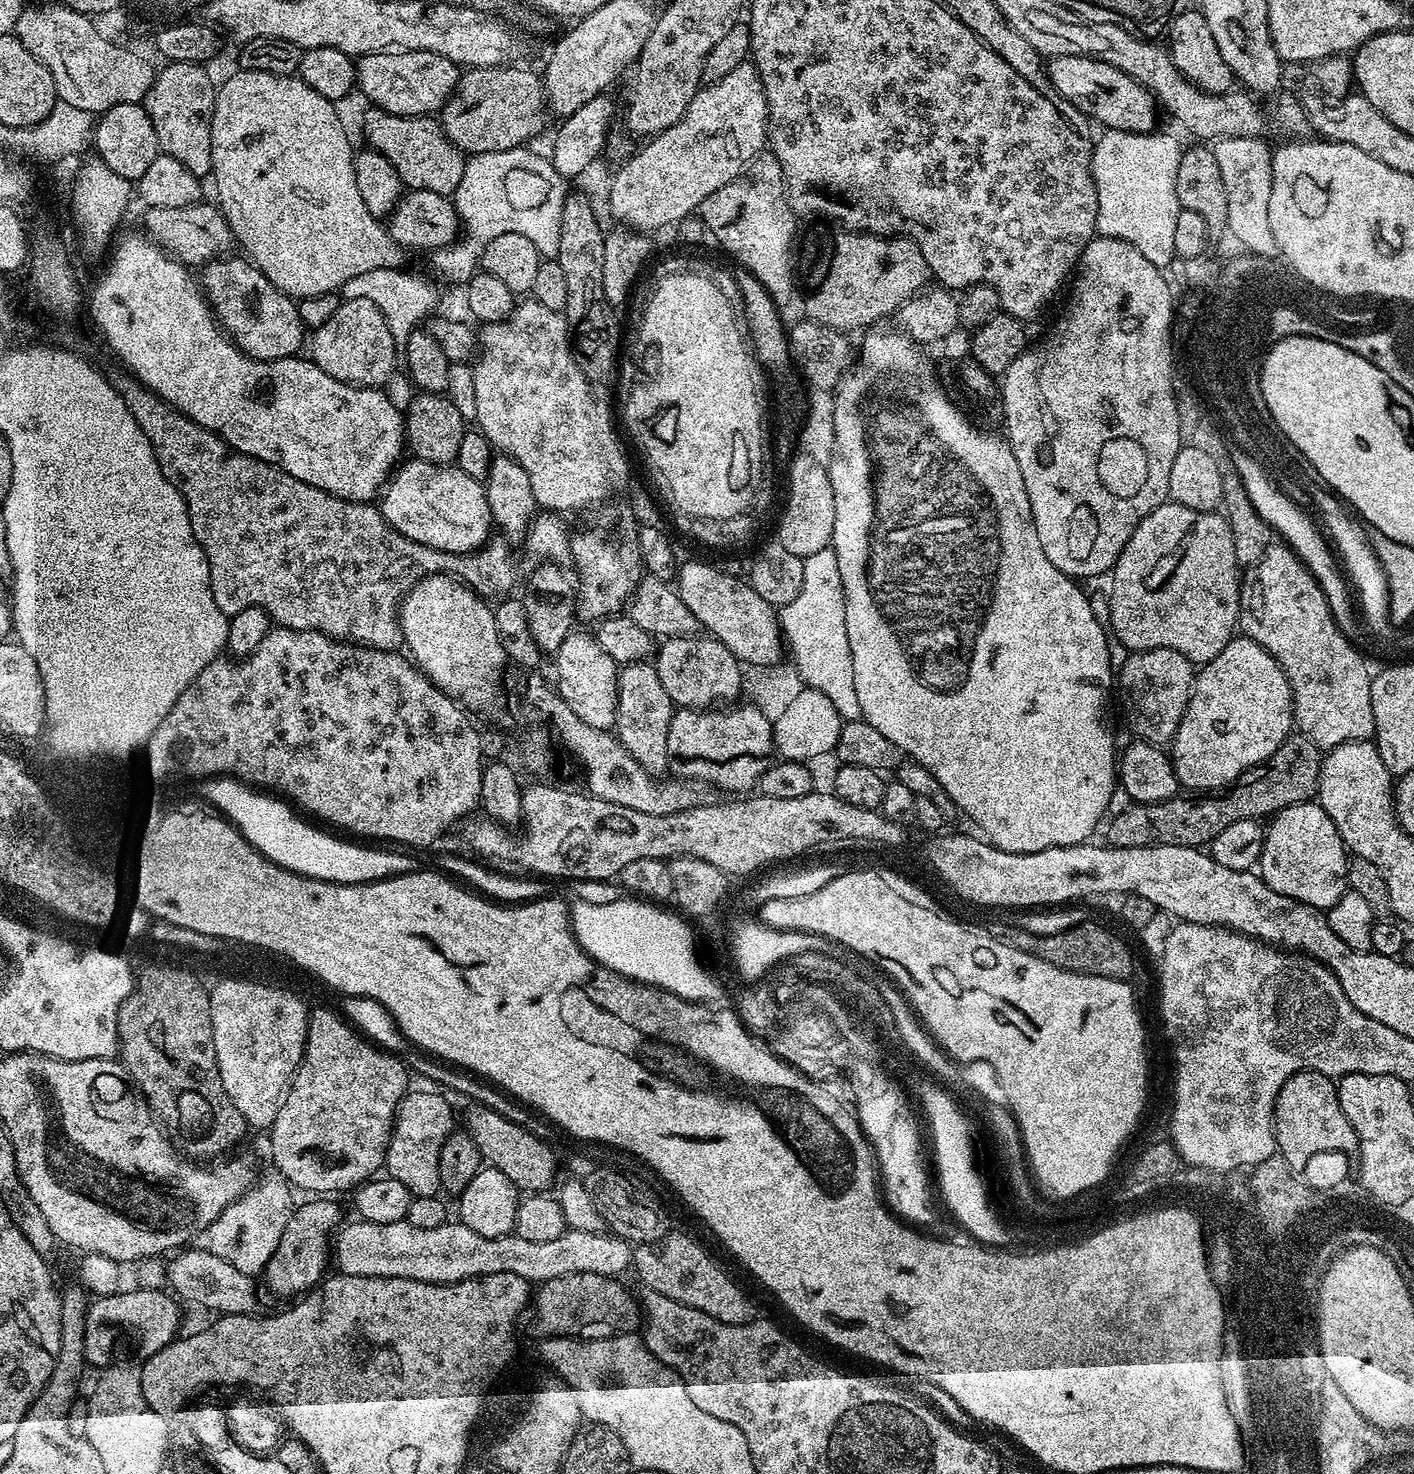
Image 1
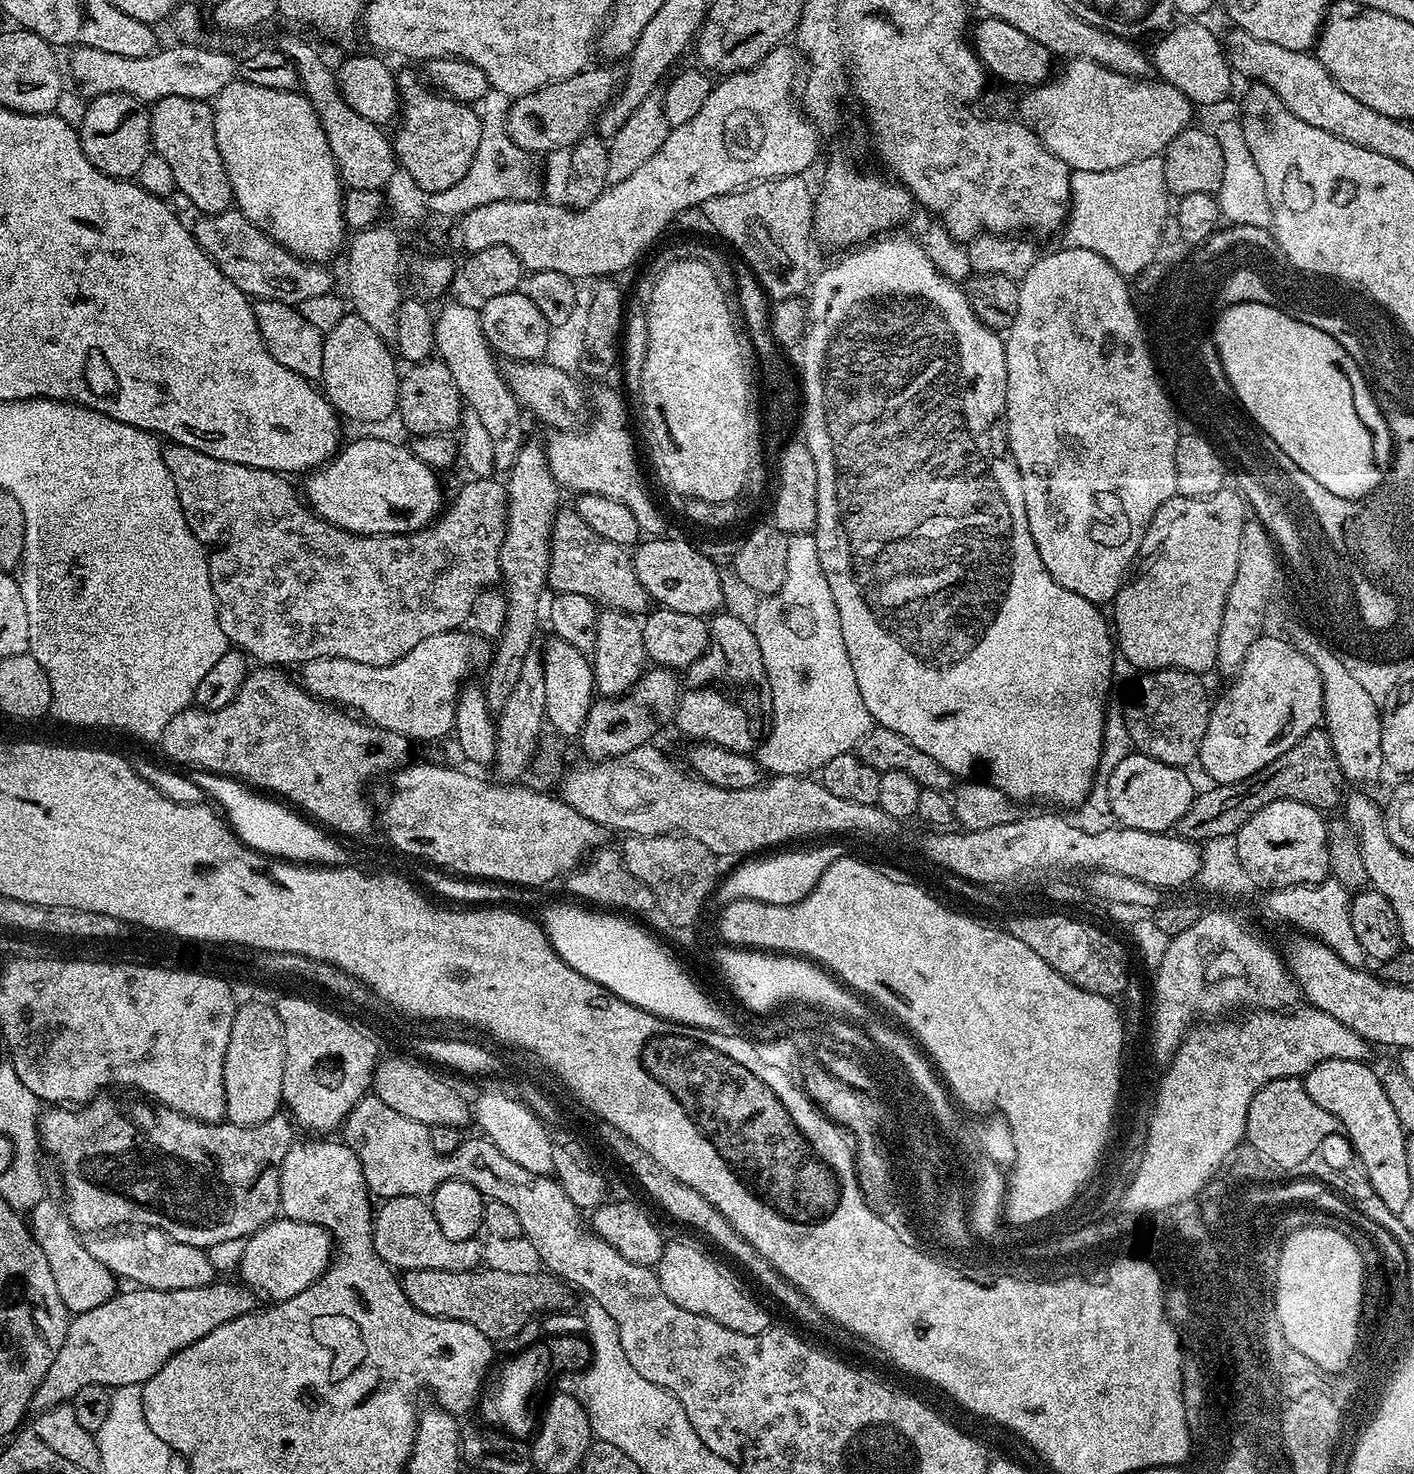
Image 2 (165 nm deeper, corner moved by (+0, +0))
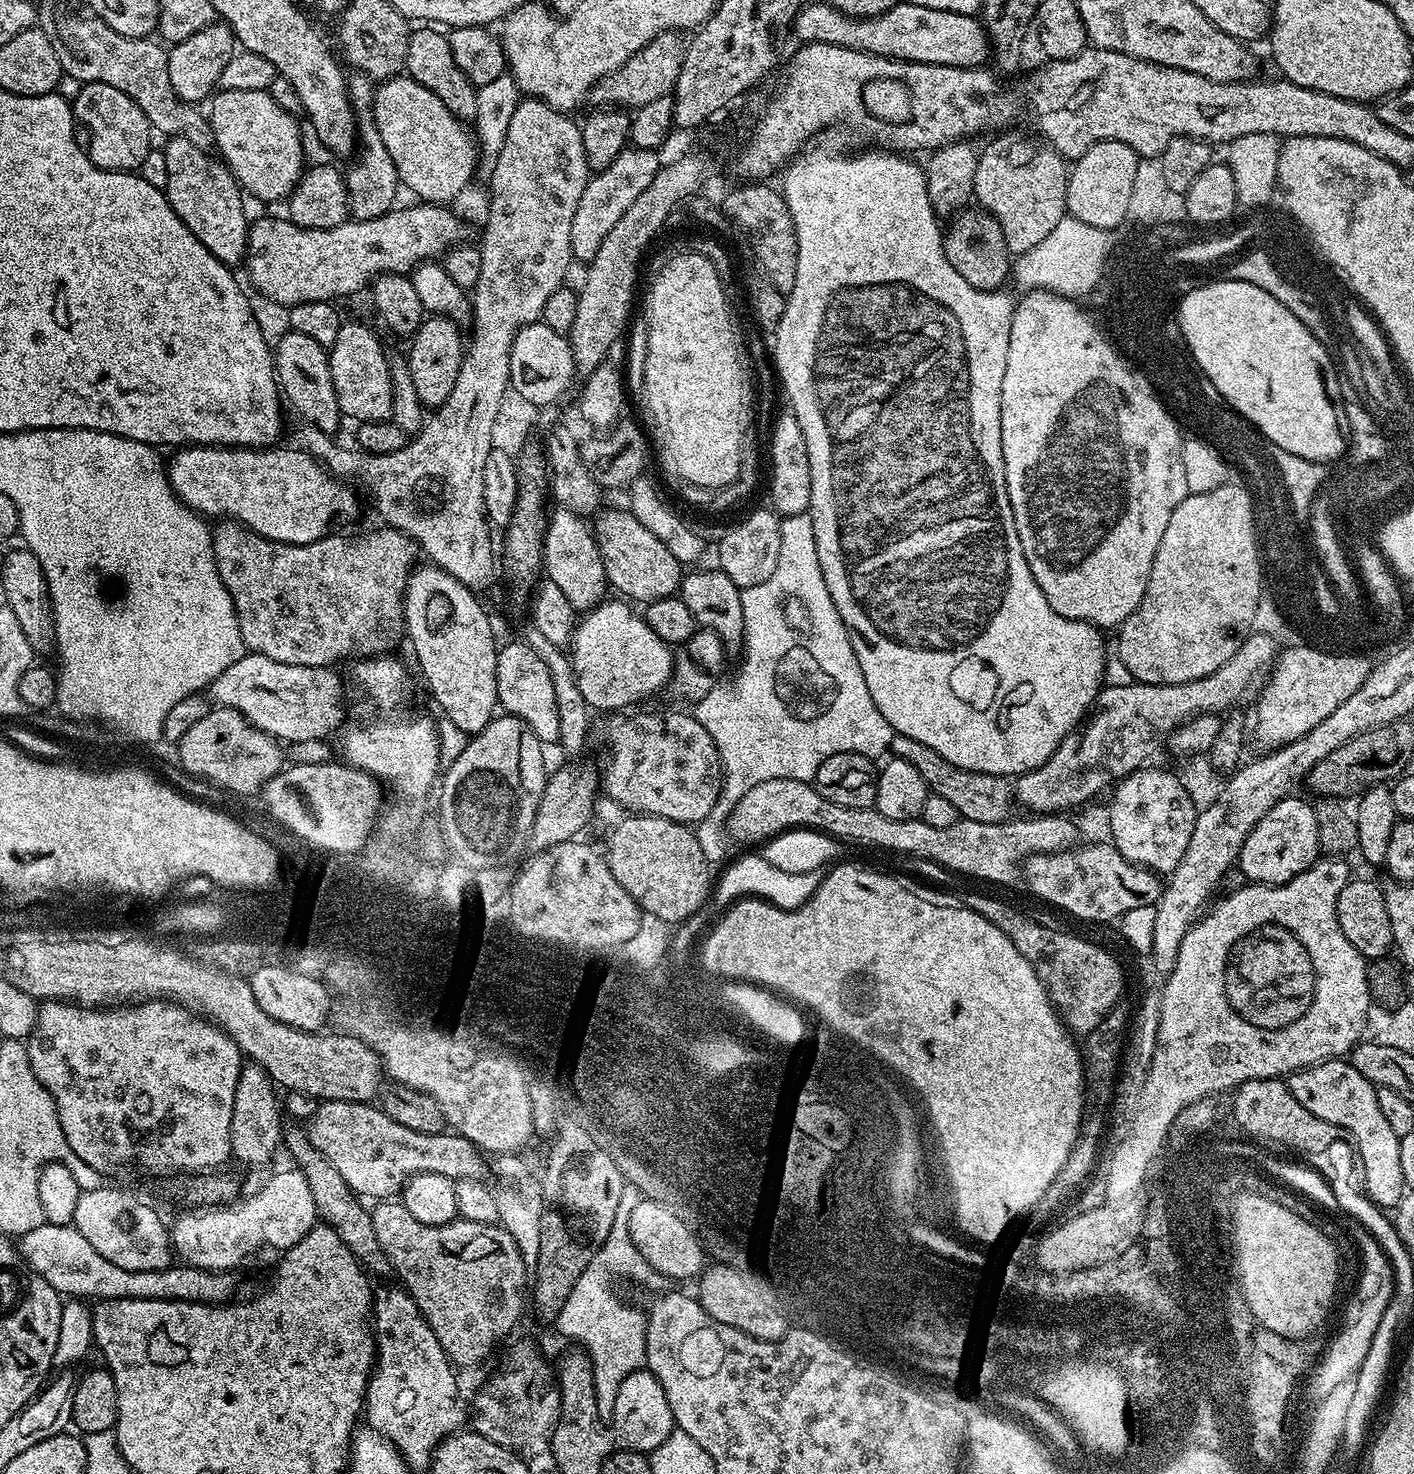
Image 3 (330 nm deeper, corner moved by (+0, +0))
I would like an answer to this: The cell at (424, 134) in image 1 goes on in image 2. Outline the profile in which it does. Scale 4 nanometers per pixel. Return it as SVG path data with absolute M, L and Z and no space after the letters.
M412 72L399 73L396 76L396 87L400 89L400 106L398 109L398 125L400 129L397 130L396 136L392 140L392 151L396 153L396 159L399 167L404 168L407 174L410 174L421 187L422 191L427 194L434 192L441 192L442 190L450 190L450 186L454 186L454 182L462 182L462 178L466 174L466 170L470 170L470 162L474 162L474 154L478 154L478 142L482 138L482 121L480 120L479 111L473 105L463 104L457 100L452 100L449 96L437 94L427 83L422 82Z

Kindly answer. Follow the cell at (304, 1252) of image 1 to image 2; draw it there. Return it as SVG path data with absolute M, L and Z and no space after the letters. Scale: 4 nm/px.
M213 1282L201 1288L182 1290L132 1286L129 1292L117 1291L93 1303L92 1307L77 1311L69 1319L66 1338L62 1338L62 1350L54 1354L46 1378L42 1378L38 1390L32 1395L31 1407L41 1413L56 1404L71 1401L82 1386L97 1384L115 1390L122 1386L144 1385L174 1354L206 1338L210 1330L218 1330L218 1326L257 1307L253 1289L235 1283Z

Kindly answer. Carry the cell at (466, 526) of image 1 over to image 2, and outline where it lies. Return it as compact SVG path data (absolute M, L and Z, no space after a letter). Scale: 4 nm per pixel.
M364 436L353 444L345 443L327 464L321 464L307 477L306 503L316 515L336 528L345 528L355 536L398 536L426 528L441 515L446 499L440 493L437 469L426 466L412 453L411 447L395 444L392 440L379 440Z

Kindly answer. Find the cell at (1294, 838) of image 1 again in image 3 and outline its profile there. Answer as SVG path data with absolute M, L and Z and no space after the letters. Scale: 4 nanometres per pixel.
M1289 798L1280 800L1250 830L1242 850L1238 867L1248 882L1254 884L1284 884L1315 864L1321 855L1318 842L1318 822L1314 818L1314 807L1304 800Z

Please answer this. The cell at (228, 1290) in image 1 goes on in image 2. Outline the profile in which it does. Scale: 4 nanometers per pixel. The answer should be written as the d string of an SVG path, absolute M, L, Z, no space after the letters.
M157 1228L139 1230L108 1230L96 1234L87 1241L87 1248L106 1270L113 1272L121 1281L132 1280L133 1285L154 1290L182 1290L201 1288L213 1283L214 1270L210 1266L207 1251L170 1239Z

